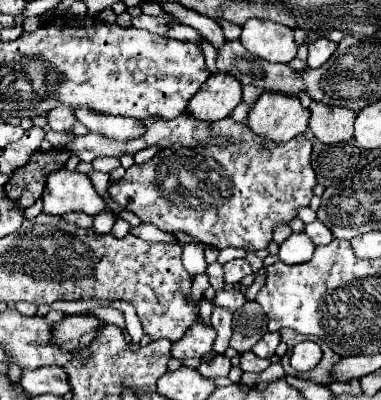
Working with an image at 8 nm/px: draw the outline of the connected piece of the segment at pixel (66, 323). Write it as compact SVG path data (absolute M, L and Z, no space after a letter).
M94 314L66 316L56 324L56 342L60 346L88 346L106 322Z

